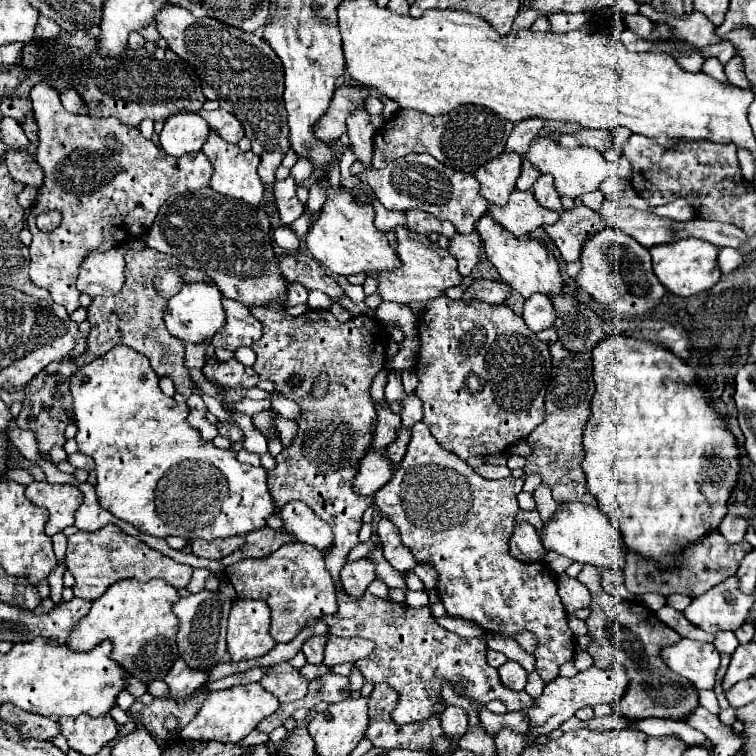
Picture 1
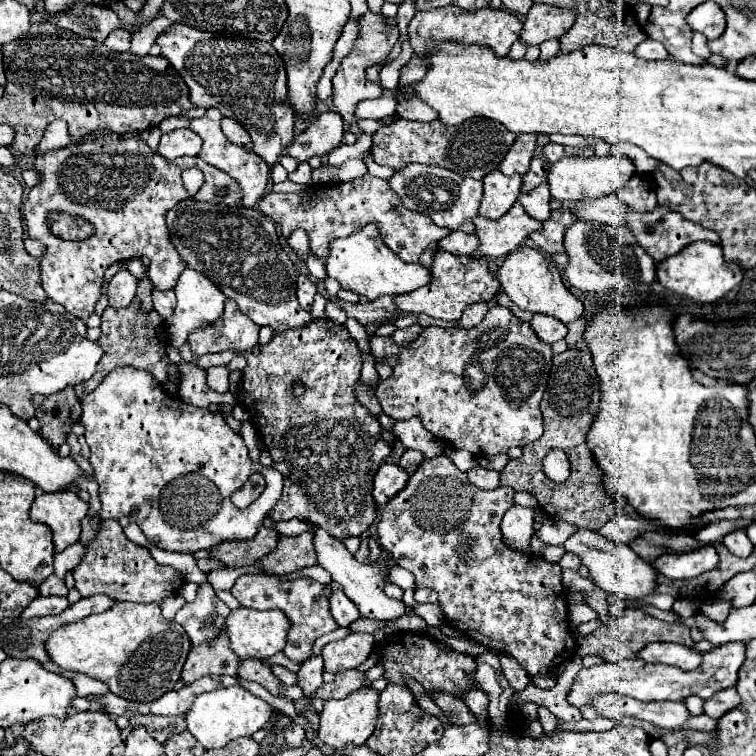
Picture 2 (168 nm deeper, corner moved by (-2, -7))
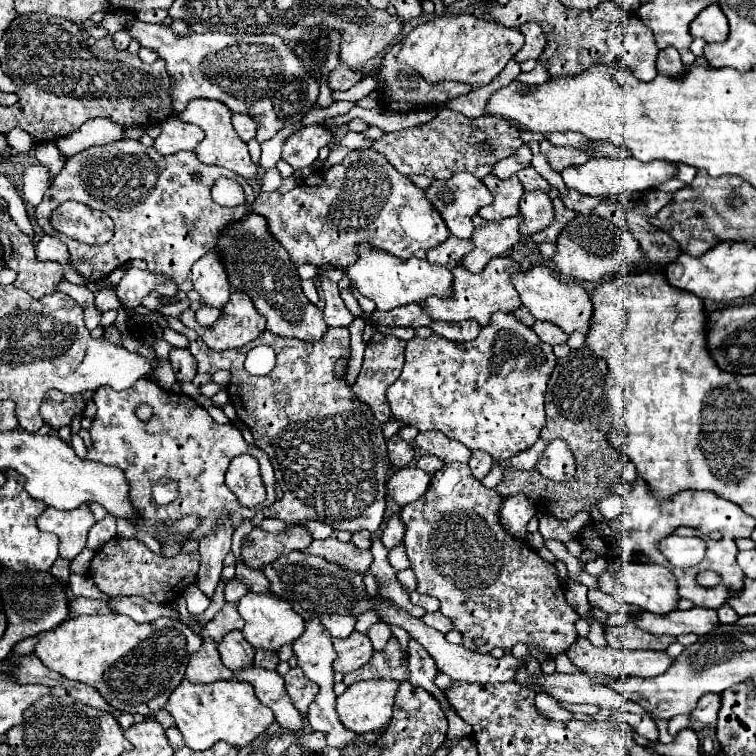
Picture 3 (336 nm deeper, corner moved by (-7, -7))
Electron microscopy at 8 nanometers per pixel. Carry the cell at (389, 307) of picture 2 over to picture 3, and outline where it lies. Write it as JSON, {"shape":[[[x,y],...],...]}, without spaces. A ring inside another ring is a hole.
{"shape":[[[418,303],[396,307],[396,309],[390,309],[388,313],[374,311],[372,319],[374,319],[374,323],[382,323],[382,325],[390,325],[390,327],[416,329],[416,327],[430,327],[432,325],[432,319],[422,311],[422,307]]]}

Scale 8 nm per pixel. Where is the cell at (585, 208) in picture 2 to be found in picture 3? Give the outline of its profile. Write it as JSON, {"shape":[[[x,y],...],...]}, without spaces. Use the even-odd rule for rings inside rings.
{"shape":[[[570,189],[566,195],[564,195],[564,205],[572,211],[578,211],[578,213],[592,213],[592,209],[598,205],[598,197],[588,197],[588,195],[582,195],[582,193],[576,193],[574,189]]]}

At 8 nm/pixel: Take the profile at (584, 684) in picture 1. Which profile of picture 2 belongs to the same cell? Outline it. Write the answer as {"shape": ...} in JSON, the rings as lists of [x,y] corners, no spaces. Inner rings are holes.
{"shape":[[[727,643],[717,647],[715,651],[703,653],[703,665],[697,671],[683,671],[671,665],[651,665],[641,659],[625,659],[617,663],[599,663],[595,667],[583,667],[569,693],[567,703],[581,709],[589,707],[595,697],[603,693],[621,693],[627,697],[635,697],[637,701],[685,701],[689,695],[697,695],[701,699],[709,699],[721,689],[733,687],[737,681],[737,671],[745,661],[745,643]]]}

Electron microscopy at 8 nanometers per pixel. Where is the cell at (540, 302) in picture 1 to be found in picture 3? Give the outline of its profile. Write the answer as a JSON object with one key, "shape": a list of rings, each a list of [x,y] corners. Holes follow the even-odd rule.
{"shape":[[[536,321],[532,325],[532,329],[536,331],[536,335],[544,341],[544,343],[550,343],[550,345],[558,345],[558,343],[566,343],[568,335],[556,327],[554,323],[544,323],[544,321]]]}

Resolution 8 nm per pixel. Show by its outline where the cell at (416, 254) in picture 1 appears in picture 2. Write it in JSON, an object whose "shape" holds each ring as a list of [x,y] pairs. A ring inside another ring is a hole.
{"shape":[[[437,249],[429,265],[429,273],[431,281],[425,287],[395,297],[395,305],[399,305],[401,311],[409,311],[415,315],[425,313],[429,317],[455,321],[461,317],[465,307],[477,301],[493,301],[495,293],[499,291],[499,281],[495,277],[497,263],[489,257],[455,257],[451,253],[443,253],[441,249]]]}

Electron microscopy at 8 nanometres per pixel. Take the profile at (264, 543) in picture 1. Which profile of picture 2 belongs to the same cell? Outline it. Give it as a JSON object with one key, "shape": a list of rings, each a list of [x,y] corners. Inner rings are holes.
{"shape":[[[305,531],[301,535],[279,535],[277,547],[255,561],[257,569],[263,569],[271,575],[289,575],[303,567],[317,565],[317,555],[313,549],[313,533]]]}

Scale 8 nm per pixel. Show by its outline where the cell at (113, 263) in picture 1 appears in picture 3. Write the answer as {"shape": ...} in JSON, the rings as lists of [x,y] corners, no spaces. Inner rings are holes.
{"shape":[[[130,267],[126,271],[126,275],[122,277],[122,281],[118,283],[118,299],[126,305],[126,307],[138,307],[140,301],[148,295],[148,293],[160,293],[160,295],[170,295],[174,297],[178,293],[176,283],[160,273],[152,273],[152,271],[140,271]]]}

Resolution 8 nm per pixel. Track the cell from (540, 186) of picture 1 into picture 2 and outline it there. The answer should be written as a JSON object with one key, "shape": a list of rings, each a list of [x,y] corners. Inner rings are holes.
{"shape":[[[539,185],[537,189],[533,189],[531,193],[521,193],[519,195],[519,203],[525,207],[525,211],[537,219],[537,221],[545,221],[551,215],[551,207],[549,207],[551,195],[549,195],[549,185]]]}

